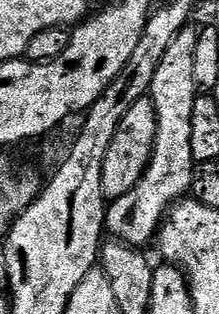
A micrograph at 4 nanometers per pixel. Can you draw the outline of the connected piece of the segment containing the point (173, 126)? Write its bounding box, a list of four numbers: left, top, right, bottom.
[106,23,200,247]

